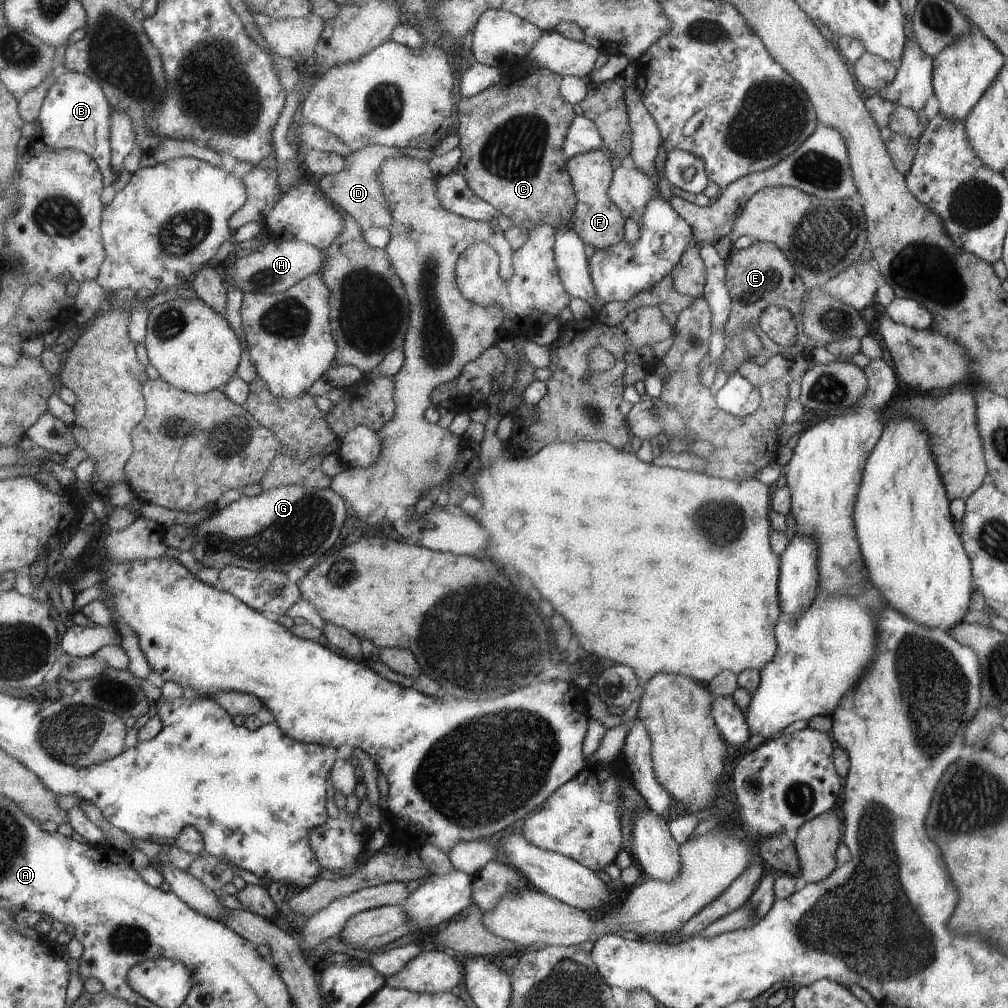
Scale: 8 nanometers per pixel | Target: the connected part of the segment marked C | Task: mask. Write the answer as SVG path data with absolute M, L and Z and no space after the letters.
M506 67L502 73L502 79L492 84L485 91L478 92L474 97L459 98L455 107L460 126L458 134L461 137L460 145L463 147L463 156L458 162L456 170L466 176L467 182L483 202L495 207L500 214L507 216L512 221L512 225L520 229L526 229L528 232L542 224L548 224L555 230L569 225L570 216L573 214L576 198L574 197L573 181L570 179L570 173L566 169L566 158L562 155L562 144L565 142L566 131L570 128L570 123L574 120L572 104L563 98L560 92L562 76L552 73L549 69L543 67L515 67L515 70Z

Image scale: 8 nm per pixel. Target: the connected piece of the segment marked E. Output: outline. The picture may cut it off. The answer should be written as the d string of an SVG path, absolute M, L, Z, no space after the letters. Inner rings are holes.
M752 240L752 243L745 249L733 249L725 260L724 281L730 296L730 313L724 322L725 335L729 337L739 334L742 323L747 323L751 328L756 329L762 347L756 357L755 364L763 364L773 355L779 354L791 358L801 357L815 347L815 343L803 332L801 304L807 293L805 282L794 271L793 265L787 260L778 245ZM769 305L785 307L790 311L791 320L796 328L794 342L790 349L775 344L758 328L759 315Z

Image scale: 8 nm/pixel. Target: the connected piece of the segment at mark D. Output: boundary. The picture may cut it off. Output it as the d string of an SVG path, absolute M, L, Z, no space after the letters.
M367 145L346 157L346 167L341 172L329 173L316 179L321 193L338 205L348 216L354 216L364 231L371 227L391 228L393 226L392 209L378 179L380 164L389 157L404 156L397 148L385 145Z

